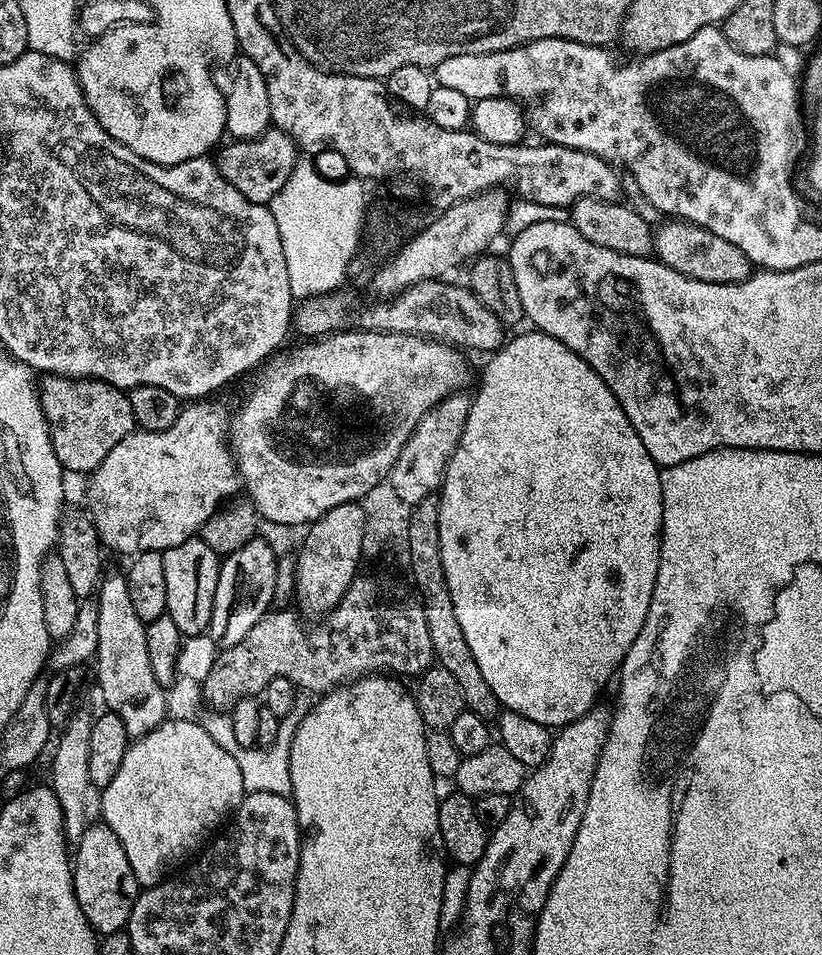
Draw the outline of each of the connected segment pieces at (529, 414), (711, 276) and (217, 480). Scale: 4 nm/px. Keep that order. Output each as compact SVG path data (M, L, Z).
M527 330L521 336L505 339L504 345L497 348L495 352L487 357L484 364L484 373L480 376L480 389L476 396L471 397L472 405L470 414L466 418L466 426L462 430L462 436L458 442L454 454L444 471L444 483L438 489L440 497L440 513L438 514L438 538L440 539L440 553L442 554L442 570L446 578L446 586L450 590L450 602L454 602L454 614L458 617L458 626L462 626L462 635L466 638L466 646L470 646L470 654L474 654L474 662L478 662L478 670L482 670L482 678L486 678L486 686L490 686L495 703L503 706L507 711L517 712L526 718L531 718L533 722L538 722L542 727L549 730L559 730L564 725L574 722L578 718L585 716L597 703L600 691L608 684L608 679L615 677L620 671L621 664L624 663L626 654L638 638L642 630L642 622L646 622L646 614L650 610L650 598L654 594L654 582L658 578L658 562L660 561L660 531L662 530L662 482L660 481L661 467L650 458L650 450L646 450L642 438L638 438L638 430L626 418L626 410L618 402L618 398L606 386L606 382L593 370L581 356L574 354L570 346L558 342L550 334L539 330Z
M668 218L663 222L665 224L652 233L652 250L655 259L678 270L678 274L711 284L737 284L752 275L754 266L734 242L726 242L726 238L718 238L718 234L688 220Z
M201 398L185 403L176 424L164 432L132 432L91 472L90 515L111 551L164 552L193 539L228 495L241 487L238 461L229 444L230 412L228 416L222 405L212 402Z

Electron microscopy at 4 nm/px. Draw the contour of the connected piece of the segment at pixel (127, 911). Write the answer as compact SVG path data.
M103 822L89 823L80 835L78 847L80 849L77 852L75 849L72 864L72 885L76 891L76 900L79 901L86 918L92 923L97 933L121 931L127 925L136 897L140 895L142 889L136 880L136 875L132 872L130 858L126 856L126 850L123 849L122 842L118 840L118 834L114 834L114 830L110 830Z

